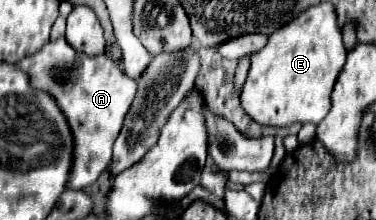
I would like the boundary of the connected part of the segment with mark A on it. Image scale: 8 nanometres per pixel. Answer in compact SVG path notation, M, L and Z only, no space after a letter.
M65 37L45 43L37 53L23 57L19 63L29 75L29 85L37 91L47 91L65 115L73 133L73 161L67 187L85 189L109 167L113 143L121 131L125 113L135 95L135 81L129 79L121 69L105 55L89 57L75 51Z

